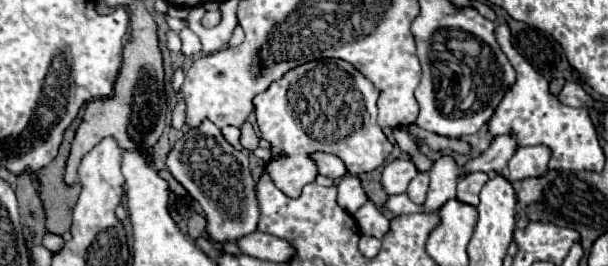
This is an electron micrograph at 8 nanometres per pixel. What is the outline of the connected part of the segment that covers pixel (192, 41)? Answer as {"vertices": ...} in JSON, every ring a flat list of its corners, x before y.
{"vertices":[[188,27,180,31,180,39,182,39,182,53,184,53,186,57,200,53,200,41,198,41,198,35,192,33]]}

